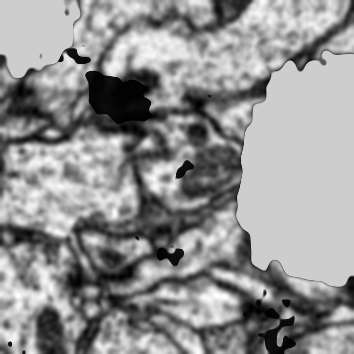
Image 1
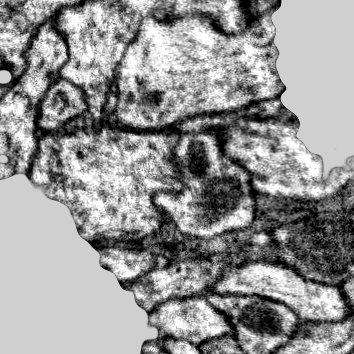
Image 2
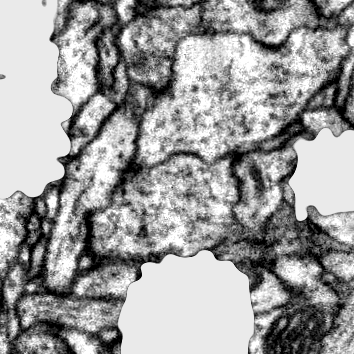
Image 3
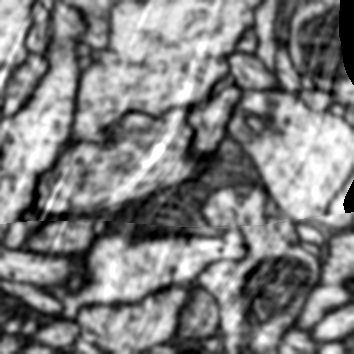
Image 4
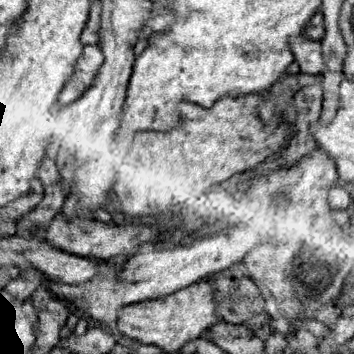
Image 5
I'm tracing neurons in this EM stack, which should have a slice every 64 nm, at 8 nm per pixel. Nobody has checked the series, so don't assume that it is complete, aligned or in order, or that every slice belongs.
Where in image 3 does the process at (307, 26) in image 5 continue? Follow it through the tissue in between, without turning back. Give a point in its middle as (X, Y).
(325, 98)

